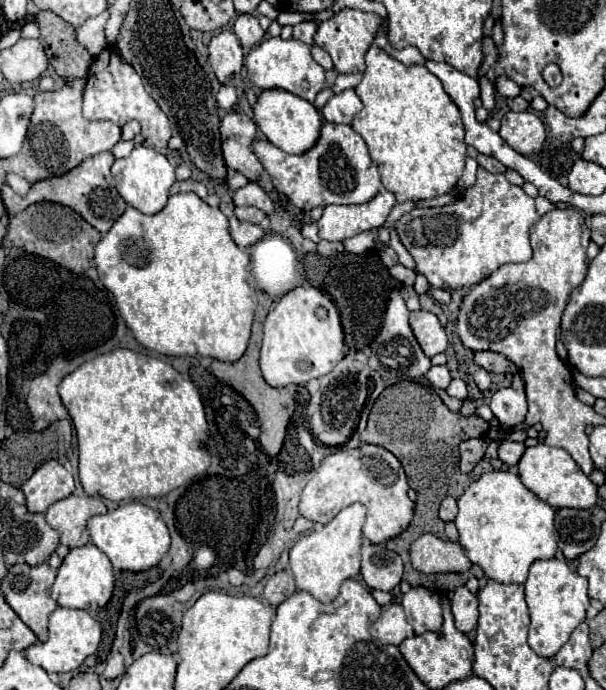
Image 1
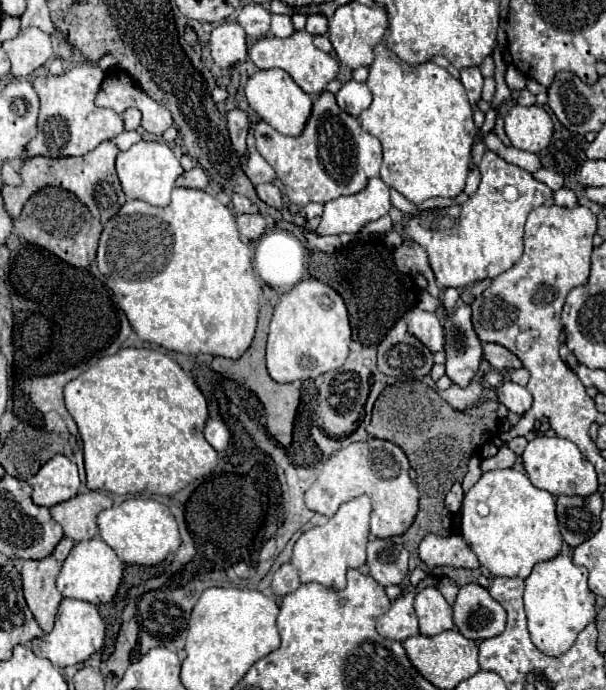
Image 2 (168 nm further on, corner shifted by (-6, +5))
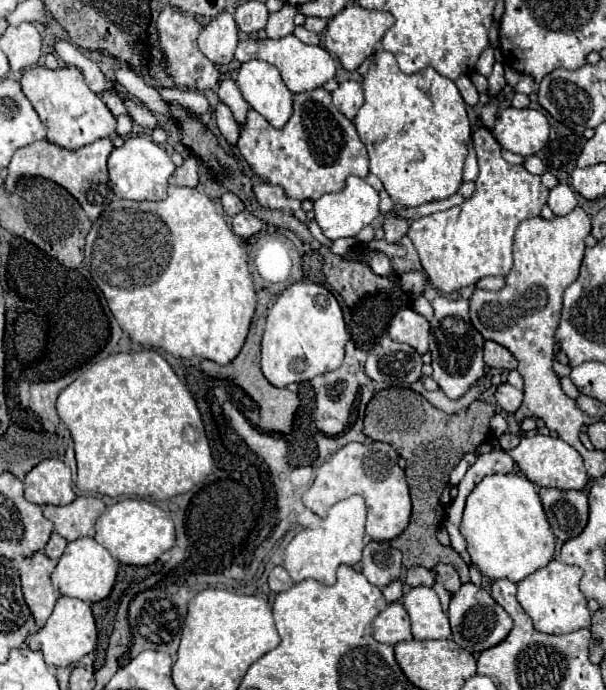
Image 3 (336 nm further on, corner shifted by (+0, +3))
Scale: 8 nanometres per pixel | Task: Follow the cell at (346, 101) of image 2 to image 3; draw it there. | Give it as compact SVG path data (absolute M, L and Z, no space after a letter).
M347 80L339 84L339 88L333 92L333 104L337 110L347 116L349 120L355 118L357 110L363 106L363 88L355 80Z

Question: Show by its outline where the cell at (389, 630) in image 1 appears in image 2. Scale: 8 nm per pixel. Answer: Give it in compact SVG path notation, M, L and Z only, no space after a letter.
M413 592L399 596L397 600L393 600L391 608L377 618L379 636L387 640L399 640L399 642L411 636L419 636L417 616L413 610L413 596L415 596Z

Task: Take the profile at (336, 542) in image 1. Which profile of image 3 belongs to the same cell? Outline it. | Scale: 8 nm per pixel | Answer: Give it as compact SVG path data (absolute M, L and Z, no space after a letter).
M351 496L347 500L331 506L327 518L313 530L301 530L285 548L285 570L295 582L313 578L321 584L335 584L335 572L341 564L353 566L361 560L361 550L365 546L365 500L361 496Z

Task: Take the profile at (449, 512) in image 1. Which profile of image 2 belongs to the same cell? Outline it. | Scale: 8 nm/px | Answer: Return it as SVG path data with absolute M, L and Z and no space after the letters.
M455 482L453 488L449 490L449 494L445 496L445 508L455 514L461 508L461 502L463 502L463 490L461 490L461 484Z

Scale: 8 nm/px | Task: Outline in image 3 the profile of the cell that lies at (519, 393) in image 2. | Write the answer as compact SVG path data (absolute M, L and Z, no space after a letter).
M499 384L495 392L495 400L505 412L515 412L523 402L523 392L511 384Z

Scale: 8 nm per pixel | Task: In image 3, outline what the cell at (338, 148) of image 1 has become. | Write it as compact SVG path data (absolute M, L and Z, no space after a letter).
M325 88L293 94L293 116L281 130L275 130L261 114L249 110L237 148L259 178L281 186L289 198L301 202L315 202L323 194L341 192L349 176L367 178L369 174L369 154L355 124L333 106Z

